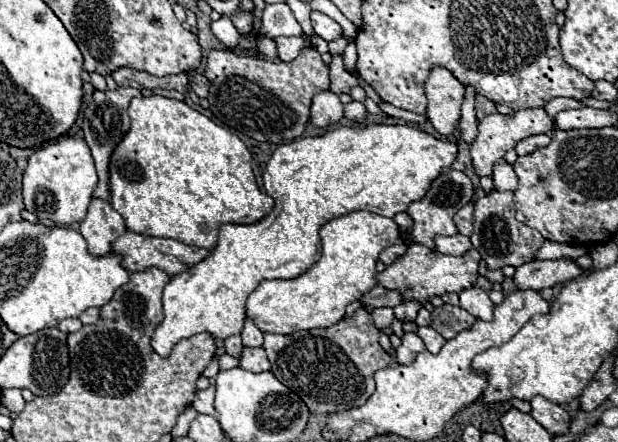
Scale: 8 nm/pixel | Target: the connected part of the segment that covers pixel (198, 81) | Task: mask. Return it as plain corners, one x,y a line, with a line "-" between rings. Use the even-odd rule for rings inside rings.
202,73
192,75
190,87
192,87
192,91
194,91
198,97
206,97
206,95
208,95
208,81
206,81
206,77
204,77

